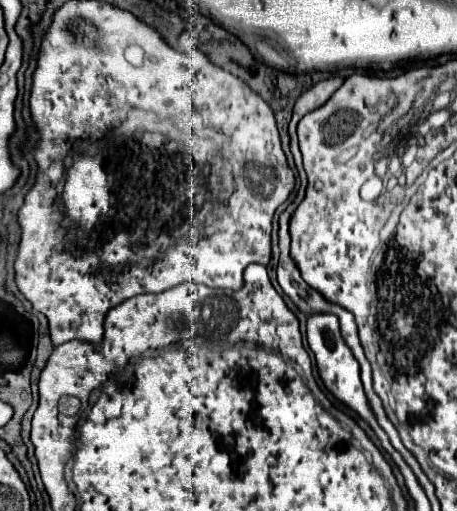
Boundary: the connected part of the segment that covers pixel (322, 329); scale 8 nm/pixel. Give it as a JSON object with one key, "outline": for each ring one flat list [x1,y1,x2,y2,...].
{"outline":[[313,313,309,315,309,321,307,321,307,341,309,341,309,347,313,349,315,353,315,359,317,359,317,367,319,367,319,375,325,383,325,387,337,397,341,399,345,405,349,405,351,409,355,409,369,425,371,429,377,433,383,449,393,457,393,461,397,463,397,467,401,469,403,477,405,477,405,485,409,491,423,491,423,487,419,487,419,481,417,477,413,475,411,467,405,463,405,459,391,447,389,439,387,439,387,433,379,427,377,419,375,419,375,413,371,411,371,405,367,403,367,395,363,391,363,383,361,383,361,377,359,377,359,363,357,359,351,355,351,349,347,347,347,343,343,343,343,335,341,335,341,327,339,327,339,319,331,313]]}

